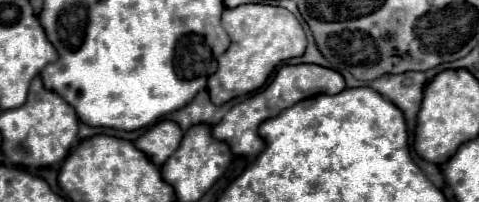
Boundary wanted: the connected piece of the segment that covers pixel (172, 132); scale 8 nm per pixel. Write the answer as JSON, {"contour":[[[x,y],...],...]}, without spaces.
{"contour":[[[159,121],[151,129],[147,129],[137,141],[135,147],[149,155],[151,163],[163,165],[169,155],[179,147],[183,139],[183,131],[175,121]]]}

